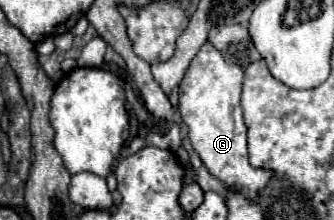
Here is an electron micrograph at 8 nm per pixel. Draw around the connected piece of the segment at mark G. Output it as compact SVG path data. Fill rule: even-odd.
M206 43L198 57L194 57L186 77L180 83L180 115L188 125L190 143L200 155L208 171L218 177L228 189L234 189L246 195L250 201L258 197L258 191L266 187L272 173L266 169L254 169L248 163L248 145L246 145L246 125L242 121L240 93L242 93L244 69L230 65L224 57Z

